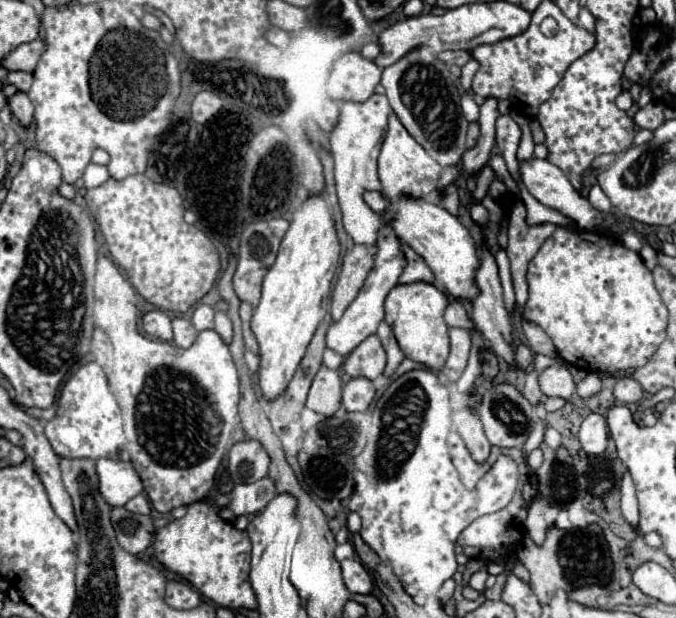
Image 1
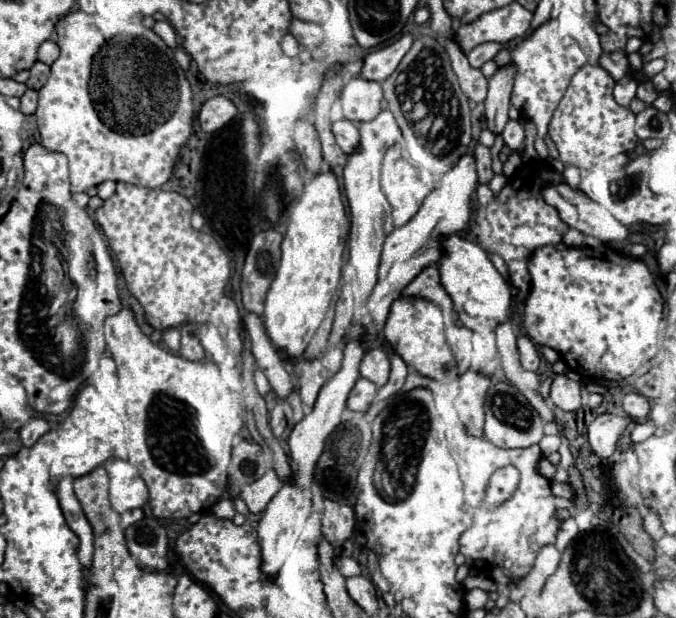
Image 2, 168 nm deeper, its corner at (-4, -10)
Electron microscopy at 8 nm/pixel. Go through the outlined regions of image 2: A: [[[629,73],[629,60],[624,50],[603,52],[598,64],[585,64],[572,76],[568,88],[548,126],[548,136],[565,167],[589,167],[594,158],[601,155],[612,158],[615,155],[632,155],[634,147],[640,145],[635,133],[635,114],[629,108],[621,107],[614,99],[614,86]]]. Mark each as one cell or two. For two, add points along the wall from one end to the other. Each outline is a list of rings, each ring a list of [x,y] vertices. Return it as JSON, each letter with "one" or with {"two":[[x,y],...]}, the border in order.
{"A":{"two":[[598,64],[608,72],[617,81]]}}

